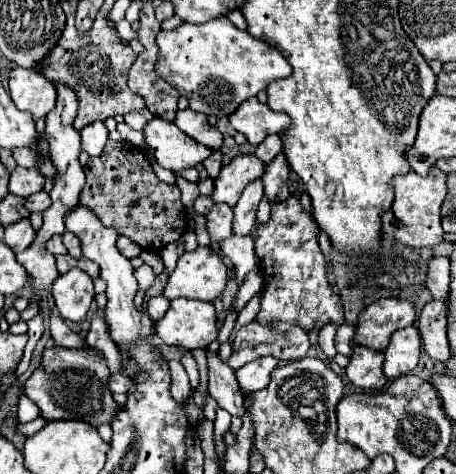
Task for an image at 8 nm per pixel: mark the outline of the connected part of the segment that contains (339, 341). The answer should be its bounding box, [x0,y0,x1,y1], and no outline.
[336,322,356,356]

